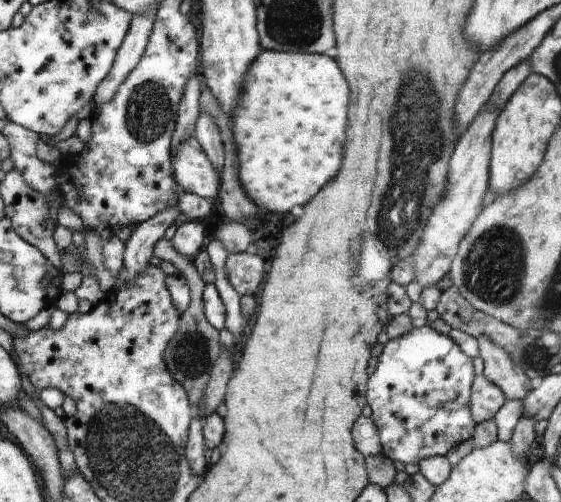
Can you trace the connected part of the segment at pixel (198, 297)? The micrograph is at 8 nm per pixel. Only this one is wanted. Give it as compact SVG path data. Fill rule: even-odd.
M163 236L154 247L155 257L167 260L173 263L179 272L185 276L188 288L190 289L190 302L187 309L180 315L179 329L169 341L167 349L163 354L166 368L169 373L178 381L186 390L187 397L191 407L197 409L201 403L205 386L210 378L211 370L218 358L218 354L222 349L220 345L220 332L218 332L207 321L204 314L204 307L202 304L202 295L206 283L201 279L199 272L195 269L192 259L186 258L175 251L172 243Z

